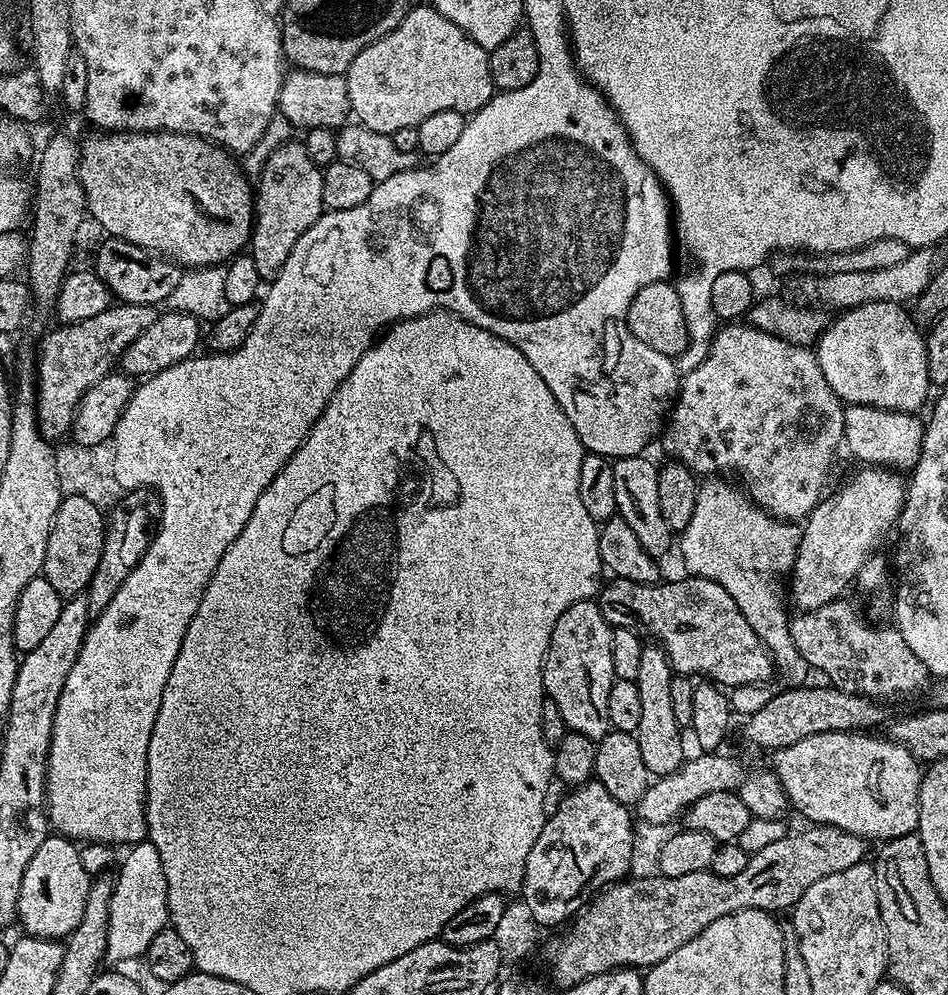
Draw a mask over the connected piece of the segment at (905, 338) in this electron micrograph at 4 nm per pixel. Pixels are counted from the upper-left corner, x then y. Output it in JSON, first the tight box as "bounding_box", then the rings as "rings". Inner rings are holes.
{"bounding_box":[814,302,930,413],"rings":[[[870,302],[841,311],[837,316],[840,317],[829,323],[814,345],[818,366],[822,366],[826,382],[830,382],[830,390],[834,390],[834,394],[838,394],[838,398],[844,401],[845,405],[865,404],[895,412],[919,413],[919,408],[924,403],[929,403],[930,385],[924,345],[926,336],[918,327],[913,313],[902,304]]]}

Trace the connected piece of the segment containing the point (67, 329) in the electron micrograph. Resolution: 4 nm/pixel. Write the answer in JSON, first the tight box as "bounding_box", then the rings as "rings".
{"bounding_box":[36,303,158,442],"rings":[[[113,303],[102,314],[94,314],[94,318],[86,318],[86,322],[64,324],[56,328],[38,348],[38,395],[36,398],[36,419],[40,421],[40,435],[49,442],[60,442],[70,428],[70,421],[76,415],[80,399],[104,376],[109,375],[117,367],[120,356],[138,338],[138,334],[154,326],[158,312],[150,304]]]}

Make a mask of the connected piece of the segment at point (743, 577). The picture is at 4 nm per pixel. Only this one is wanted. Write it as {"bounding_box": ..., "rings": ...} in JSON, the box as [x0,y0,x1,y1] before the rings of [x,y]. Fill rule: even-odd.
{"bounding_box":[678,478,801,643],"rings":[[[708,478],[700,484],[700,493],[694,502],[694,514],[684,532],[678,536],[678,552],[684,559],[684,572],[689,576],[710,578],[710,582],[718,582],[730,598],[734,598],[734,606],[742,610],[746,622],[750,622],[754,634],[763,643],[765,640],[780,638],[783,627],[789,625],[789,613],[784,613],[780,605],[780,596],[776,593],[776,579],[780,575],[791,573],[792,564],[796,561],[800,545],[801,525],[796,522],[785,522],[769,516],[763,508],[752,502],[747,491],[727,484],[724,478]]]}

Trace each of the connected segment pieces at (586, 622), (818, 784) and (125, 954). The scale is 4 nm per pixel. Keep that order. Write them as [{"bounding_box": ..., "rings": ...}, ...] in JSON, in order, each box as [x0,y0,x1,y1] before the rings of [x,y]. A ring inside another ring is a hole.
[{"bounding_box":[544,599,616,741],"rings":[[[595,599],[574,602],[558,618],[554,634],[550,634],[548,653],[544,656],[544,690],[547,699],[558,706],[568,731],[586,734],[599,741],[612,731],[606,701],[610,686],[616,679],[614,658],[610,658],[612,625],[602,618],[602,610]]]},{"bounding_box":[772,732,922,842],"rings":[[[823,732],[810,734],[810,738],[802,738],[802,742],[794,742],[794,746],[775,749],[772,760],[774,775],[784,788],[789,805],[797,808],[813,825],[829,824],[835,828],[846,830],[850,834],[860,836],[865,842],[883,842],[911,836],[918,826],[918,794],[922,764],[913,758],[910,750],[906,750],[898,742],[889,740],[880,734],[858,732]]]},{"bounding_box":[107,838,169,960],"rings":[[[145,838],[127,849],[124,861],[119,861],[120,872],[110,898],[110,926],[108,927],[107,959],[132,960],[143,957],[154,942],[154,934],[169,927],[168,891],[166,870],[162,870],[162,858],[158,858],[158,846]]]}]

